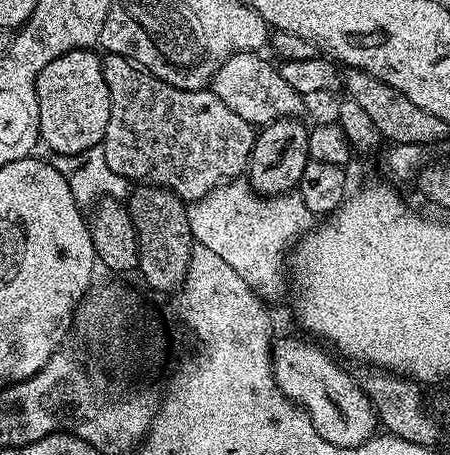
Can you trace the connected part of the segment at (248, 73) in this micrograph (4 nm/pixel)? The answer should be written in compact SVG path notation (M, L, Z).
M241 52L225 60L222 69L213 78L212 91L220 102L224 102L224 106L228 106L228 110L240 114L244 122L255 126L301 117L304 104L304 97L284 82L281 71L273 68L258 52Z

